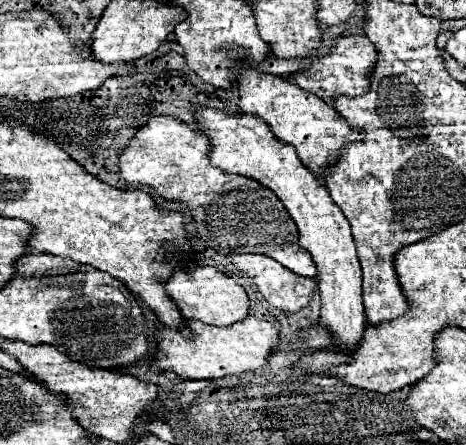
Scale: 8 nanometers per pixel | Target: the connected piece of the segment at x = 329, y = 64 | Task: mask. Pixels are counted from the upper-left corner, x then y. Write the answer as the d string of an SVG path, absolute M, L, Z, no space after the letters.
M366 35L340 37L328 55L320 57L308 69L296 73L294 81L298 87L312 91L314 95L318 95L328 103L332 103L336 97L342 97L342 95L348 95L348 97L364 95L370 89L370 73L376 65L376 57L378 57L378 51L372 45L372 41L368 41Z

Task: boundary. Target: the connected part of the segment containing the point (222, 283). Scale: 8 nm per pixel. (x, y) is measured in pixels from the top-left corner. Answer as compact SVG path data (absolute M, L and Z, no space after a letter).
M192 267L188 271L178 271L168 279L166 291L176 301L186 319L202 321L206 325L228 327L232 323L244 321L250 311L250 299L244 287L238 285L234 277L228 277L214 267Z

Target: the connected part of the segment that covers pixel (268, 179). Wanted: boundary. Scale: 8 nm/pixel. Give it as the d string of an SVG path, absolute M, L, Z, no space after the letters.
M206 107L198 109L196 119L200 123L200 131L210 137L212 165L226 173L252 177L264 187L272 189L298 225L300 247L312 255L318 269L318 289L322 299L318 325L328 329L332 345L314 353L306 351L292 365L292 369L298 369L302 377L328 375L332 367L340 367L340 363L344 365L352 361L356 347L360 345L366 331L362 305L362 271L356 257L354 239L350 235L348 219L332 201L328 189L298 161L294 147L280 143L262 119L246 113L224 115L222 111Z

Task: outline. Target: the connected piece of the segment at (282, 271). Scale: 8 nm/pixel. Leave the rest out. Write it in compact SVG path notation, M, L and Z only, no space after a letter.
M232 255L232 263L238 267L238 271L242 271L244 275L254 279L258 291L264 295L264 299L272 307L278 307L284 313L296 313L296 311L304 309L312 301L312 295L316 291L316 281L292 273L290 269L282 267L272 257L266 257L266 255Z

